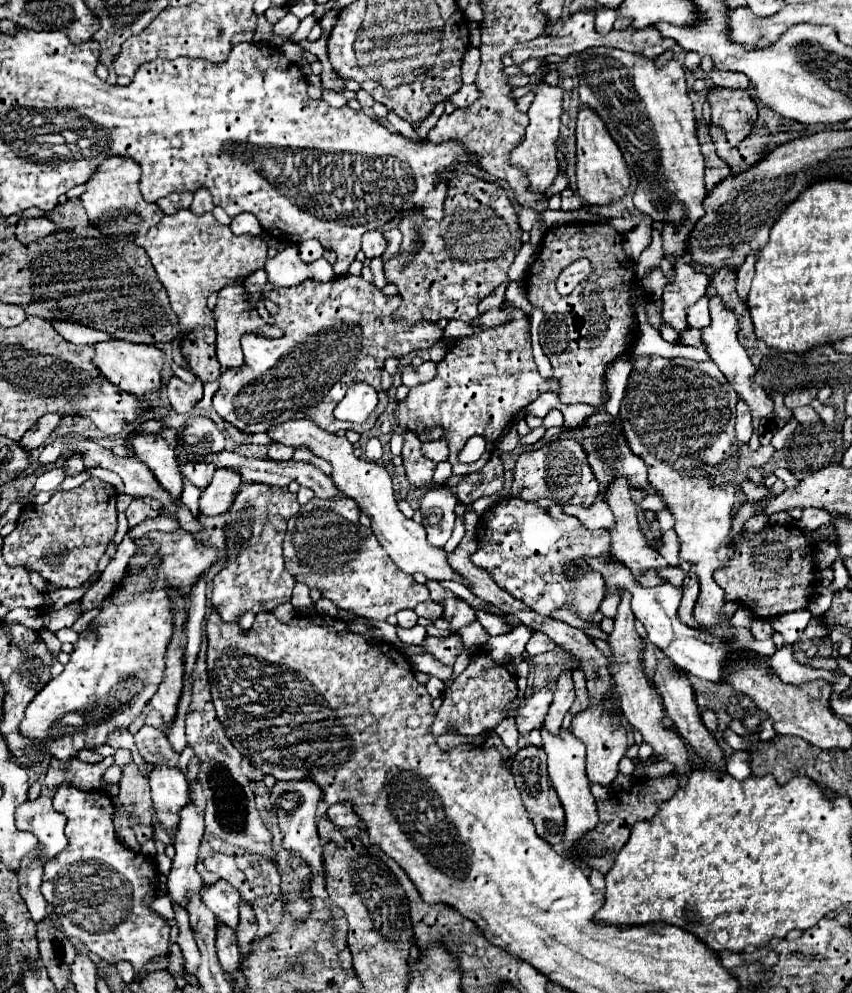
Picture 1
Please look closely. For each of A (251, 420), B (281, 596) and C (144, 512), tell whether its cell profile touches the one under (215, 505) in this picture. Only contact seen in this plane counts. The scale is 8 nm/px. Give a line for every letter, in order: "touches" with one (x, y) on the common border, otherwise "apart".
A: apart
B: touches (234, 497)
C: apart

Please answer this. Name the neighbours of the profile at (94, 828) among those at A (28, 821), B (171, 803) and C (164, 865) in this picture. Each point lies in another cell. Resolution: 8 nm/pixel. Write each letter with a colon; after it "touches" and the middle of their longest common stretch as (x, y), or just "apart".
A: touches (63, 830)
B: apart
C: touches (156, 865)

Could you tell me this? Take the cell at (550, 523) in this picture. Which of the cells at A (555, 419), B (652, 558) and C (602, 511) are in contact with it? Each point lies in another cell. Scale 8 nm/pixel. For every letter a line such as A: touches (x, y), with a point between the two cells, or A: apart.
A: apart
B: touches (610, 543)
C: touches (582, 521)

